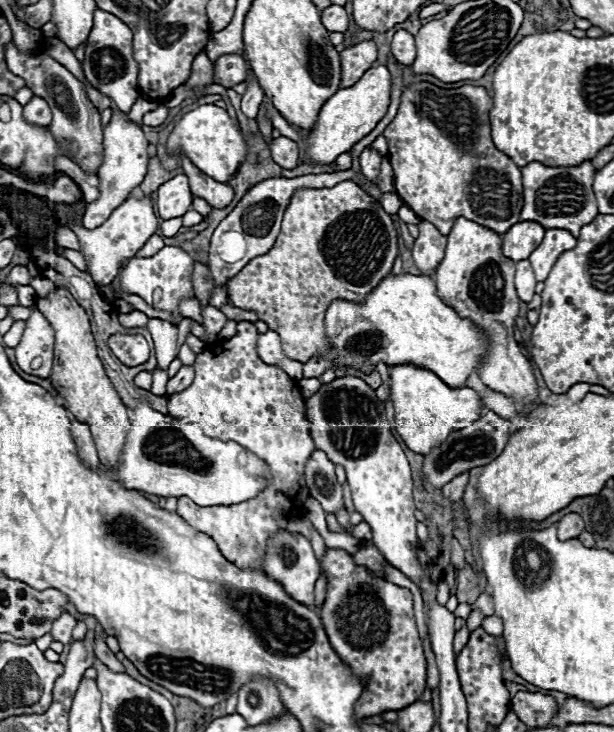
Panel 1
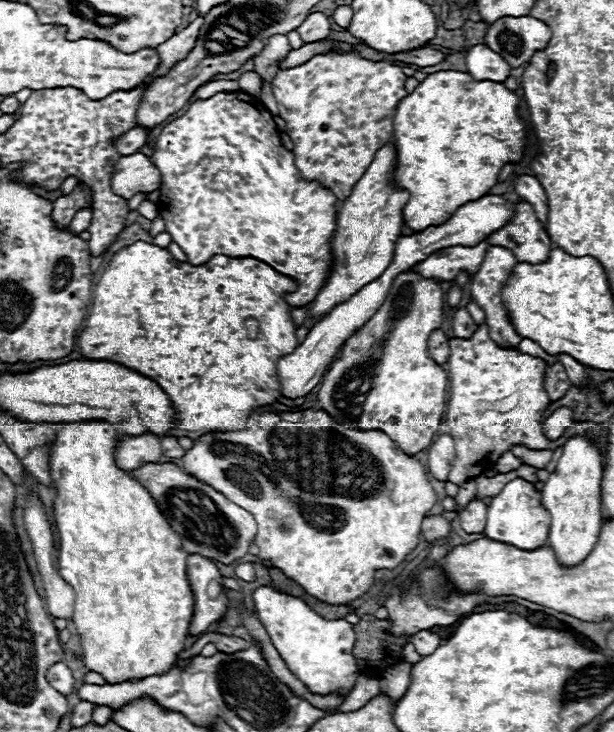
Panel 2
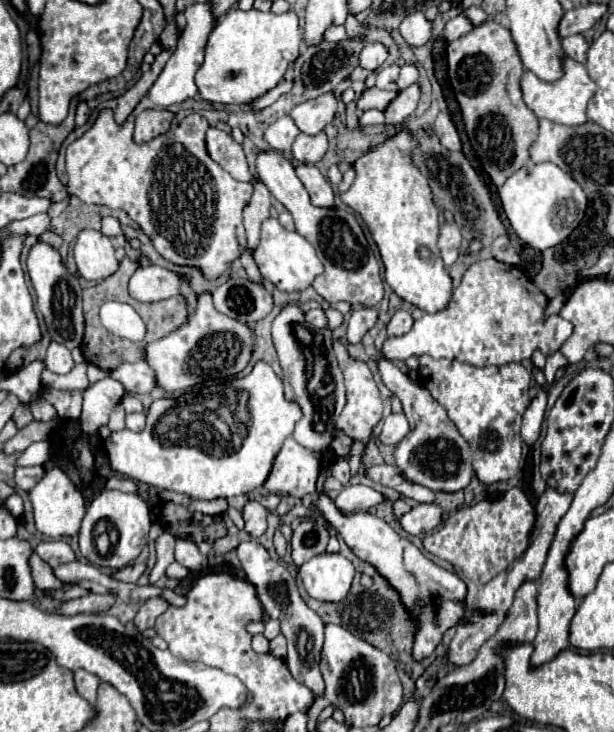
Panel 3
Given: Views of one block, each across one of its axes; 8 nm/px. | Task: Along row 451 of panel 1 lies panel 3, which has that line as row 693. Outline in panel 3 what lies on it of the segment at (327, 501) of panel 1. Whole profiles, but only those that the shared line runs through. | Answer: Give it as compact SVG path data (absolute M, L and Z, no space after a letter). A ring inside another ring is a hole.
M248 540L238 544L236 548L236 556L242 564L242 570L246 574L246 580L252 582L256 586L256 594L264 606L264 612L274 618L280 620L280 628L282 628L282 636L288 640L288 656L286 656L286 664L292 672L292 676L306 684L316 696L320 696L324 692L324 682L320 676L320 650L322 650L322 642L324 642L324 622L322 618L304 602L304 598L300 596L300 590L296 586L294 576L286 570L284 564L280 564L278 560L274 560L264 546L260 546L256 540Z

